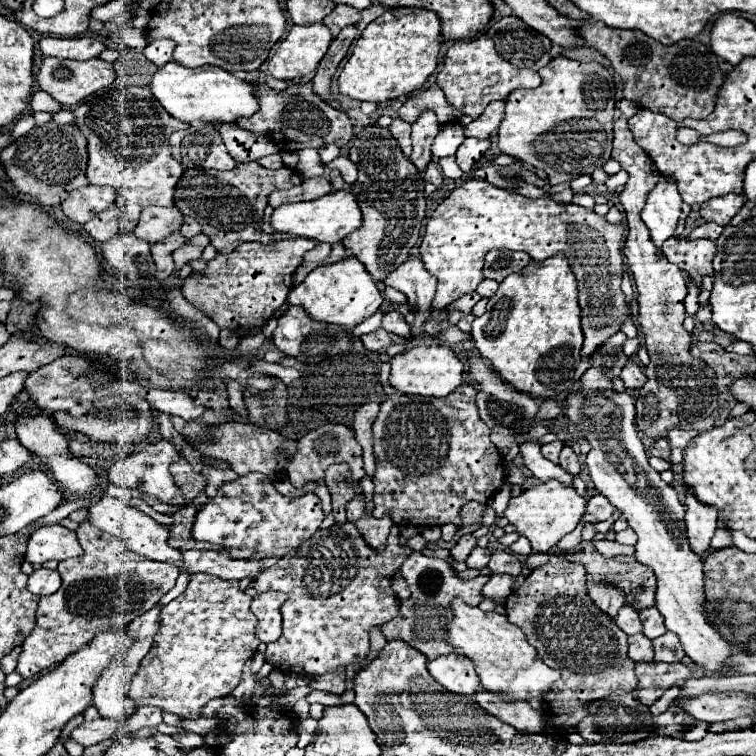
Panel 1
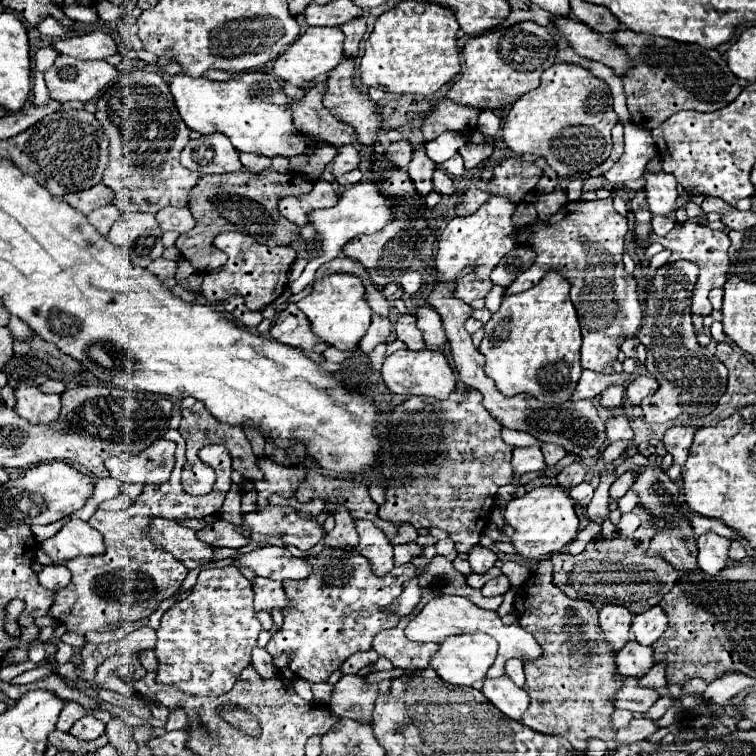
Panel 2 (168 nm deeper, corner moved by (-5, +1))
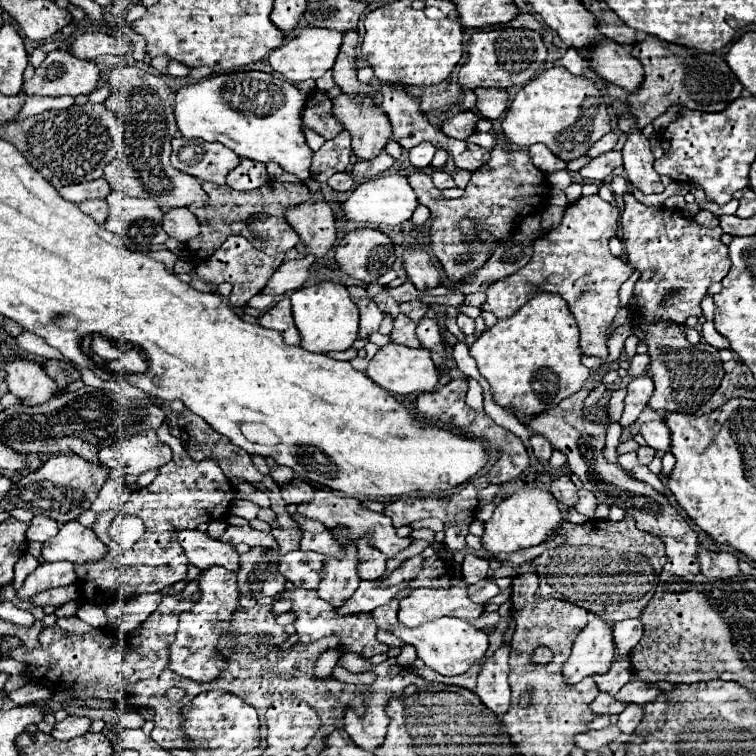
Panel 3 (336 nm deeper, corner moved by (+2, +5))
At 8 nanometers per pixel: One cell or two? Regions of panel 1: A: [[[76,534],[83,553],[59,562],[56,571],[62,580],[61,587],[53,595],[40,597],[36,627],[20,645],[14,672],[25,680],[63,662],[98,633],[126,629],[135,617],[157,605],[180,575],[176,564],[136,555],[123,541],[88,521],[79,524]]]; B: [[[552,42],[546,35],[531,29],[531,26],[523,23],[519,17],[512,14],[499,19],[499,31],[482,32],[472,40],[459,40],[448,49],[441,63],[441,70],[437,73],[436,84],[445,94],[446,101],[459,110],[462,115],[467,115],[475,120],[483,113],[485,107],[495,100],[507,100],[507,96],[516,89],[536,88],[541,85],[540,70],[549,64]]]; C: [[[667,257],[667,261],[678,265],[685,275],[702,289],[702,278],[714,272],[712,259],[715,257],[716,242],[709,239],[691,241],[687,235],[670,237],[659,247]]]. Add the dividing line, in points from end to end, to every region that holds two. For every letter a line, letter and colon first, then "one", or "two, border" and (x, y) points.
A: one
B: one
C: one

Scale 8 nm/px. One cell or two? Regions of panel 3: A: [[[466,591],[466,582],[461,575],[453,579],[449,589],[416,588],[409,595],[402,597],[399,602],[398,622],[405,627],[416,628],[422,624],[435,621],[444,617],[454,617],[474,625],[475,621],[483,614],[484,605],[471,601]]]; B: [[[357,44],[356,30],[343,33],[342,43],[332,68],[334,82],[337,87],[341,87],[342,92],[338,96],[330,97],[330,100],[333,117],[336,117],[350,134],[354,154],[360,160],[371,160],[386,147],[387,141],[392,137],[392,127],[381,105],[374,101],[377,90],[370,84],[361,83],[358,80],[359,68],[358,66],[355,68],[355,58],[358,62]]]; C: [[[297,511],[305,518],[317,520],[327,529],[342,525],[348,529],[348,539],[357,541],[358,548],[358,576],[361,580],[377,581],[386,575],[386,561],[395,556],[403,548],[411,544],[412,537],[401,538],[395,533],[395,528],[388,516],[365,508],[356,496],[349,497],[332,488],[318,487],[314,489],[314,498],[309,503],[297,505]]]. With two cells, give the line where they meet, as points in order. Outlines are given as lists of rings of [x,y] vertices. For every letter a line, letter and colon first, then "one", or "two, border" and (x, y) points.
A: one
B: two, border (342, 91), (363, 93), (373, 99)
C: two, border (357, 541), (367, 532), (371, 536), (369, 542), (387, 558)

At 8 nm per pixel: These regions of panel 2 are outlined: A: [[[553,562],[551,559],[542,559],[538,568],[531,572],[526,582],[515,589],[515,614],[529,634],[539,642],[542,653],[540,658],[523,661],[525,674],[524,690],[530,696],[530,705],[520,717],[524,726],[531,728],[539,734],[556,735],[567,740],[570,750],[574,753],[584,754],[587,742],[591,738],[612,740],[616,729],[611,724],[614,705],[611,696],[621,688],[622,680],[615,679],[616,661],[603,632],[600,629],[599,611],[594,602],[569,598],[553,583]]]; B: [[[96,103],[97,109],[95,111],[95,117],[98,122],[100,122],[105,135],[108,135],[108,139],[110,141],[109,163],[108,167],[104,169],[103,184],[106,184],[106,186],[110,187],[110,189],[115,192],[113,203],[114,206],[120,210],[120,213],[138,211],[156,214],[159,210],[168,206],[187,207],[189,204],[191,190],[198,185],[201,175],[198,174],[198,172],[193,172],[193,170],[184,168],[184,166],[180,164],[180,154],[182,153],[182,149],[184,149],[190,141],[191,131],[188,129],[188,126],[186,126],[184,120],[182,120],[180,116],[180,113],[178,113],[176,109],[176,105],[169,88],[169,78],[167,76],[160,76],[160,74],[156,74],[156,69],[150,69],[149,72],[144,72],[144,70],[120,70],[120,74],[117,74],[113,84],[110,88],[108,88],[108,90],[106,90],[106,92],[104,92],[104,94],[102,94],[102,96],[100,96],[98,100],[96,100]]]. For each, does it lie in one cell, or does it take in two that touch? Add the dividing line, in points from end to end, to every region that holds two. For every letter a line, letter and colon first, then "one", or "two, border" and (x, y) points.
A: one
B: one

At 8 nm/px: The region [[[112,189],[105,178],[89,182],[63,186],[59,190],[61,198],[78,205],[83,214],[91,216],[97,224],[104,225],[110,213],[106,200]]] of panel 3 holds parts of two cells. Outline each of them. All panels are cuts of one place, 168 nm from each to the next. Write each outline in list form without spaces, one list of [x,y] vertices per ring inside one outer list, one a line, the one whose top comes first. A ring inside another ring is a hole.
[[[105,178],[89,182],[63,186],[59,190],[61,198],[73,202],[75,205],[93,199],[106,199],[112,189]]]
[[[93,199],[78,204],[83,214],[91,216],[97,224],[104,225],[110,213],[110,207],[106,199]]]

